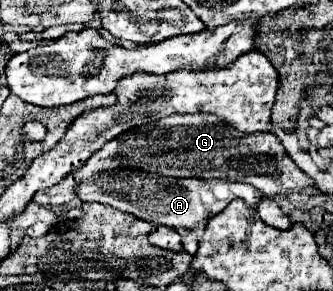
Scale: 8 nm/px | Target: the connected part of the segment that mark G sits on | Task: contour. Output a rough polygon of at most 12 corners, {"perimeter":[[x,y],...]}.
{"perimeter":[[168,116],[106,142],[32,202],[62,206],[116,168],[314,186],[272,132]]}

